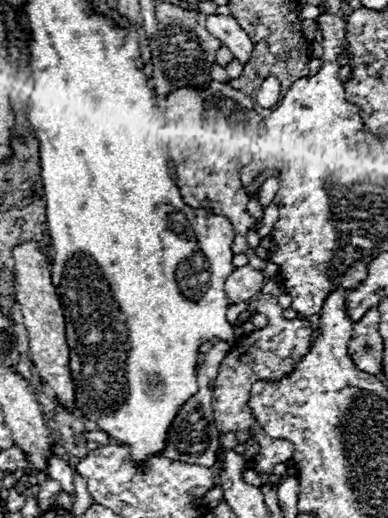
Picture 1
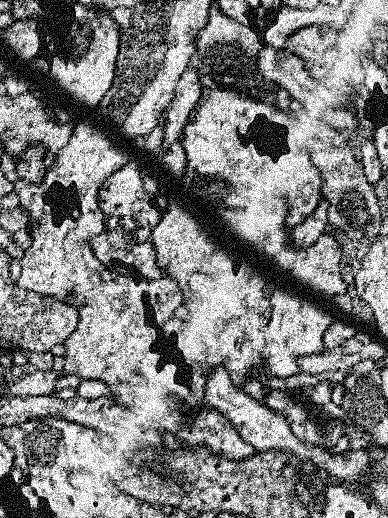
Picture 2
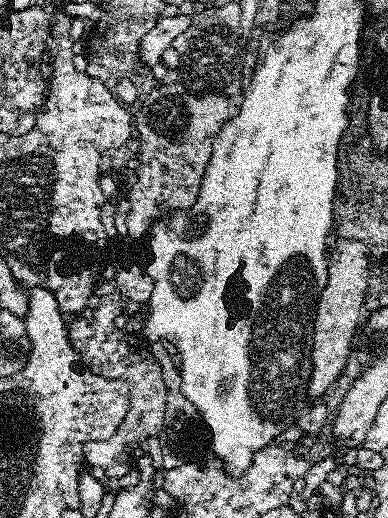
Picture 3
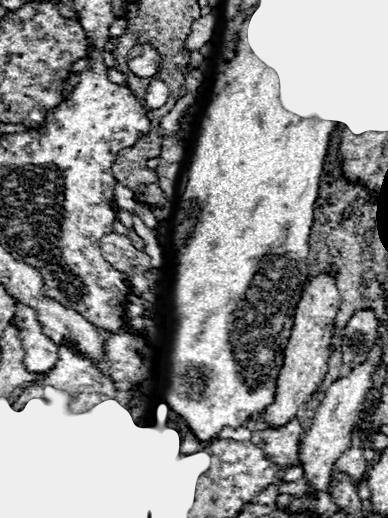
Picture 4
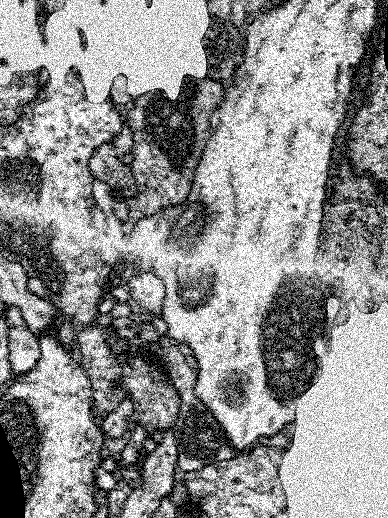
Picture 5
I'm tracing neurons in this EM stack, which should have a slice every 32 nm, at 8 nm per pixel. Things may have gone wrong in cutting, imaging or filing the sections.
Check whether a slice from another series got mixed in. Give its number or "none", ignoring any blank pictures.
2

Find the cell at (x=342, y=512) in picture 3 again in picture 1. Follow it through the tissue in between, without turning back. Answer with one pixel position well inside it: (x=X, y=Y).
(x=30, y=511)

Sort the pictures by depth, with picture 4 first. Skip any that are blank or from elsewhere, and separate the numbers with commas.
4, 5, 1, 3

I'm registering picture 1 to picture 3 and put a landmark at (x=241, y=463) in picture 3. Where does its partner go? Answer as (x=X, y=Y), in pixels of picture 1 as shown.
(x=137, y=462)

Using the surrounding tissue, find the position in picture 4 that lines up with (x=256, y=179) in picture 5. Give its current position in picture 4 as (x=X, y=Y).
(x=246, y=178)

